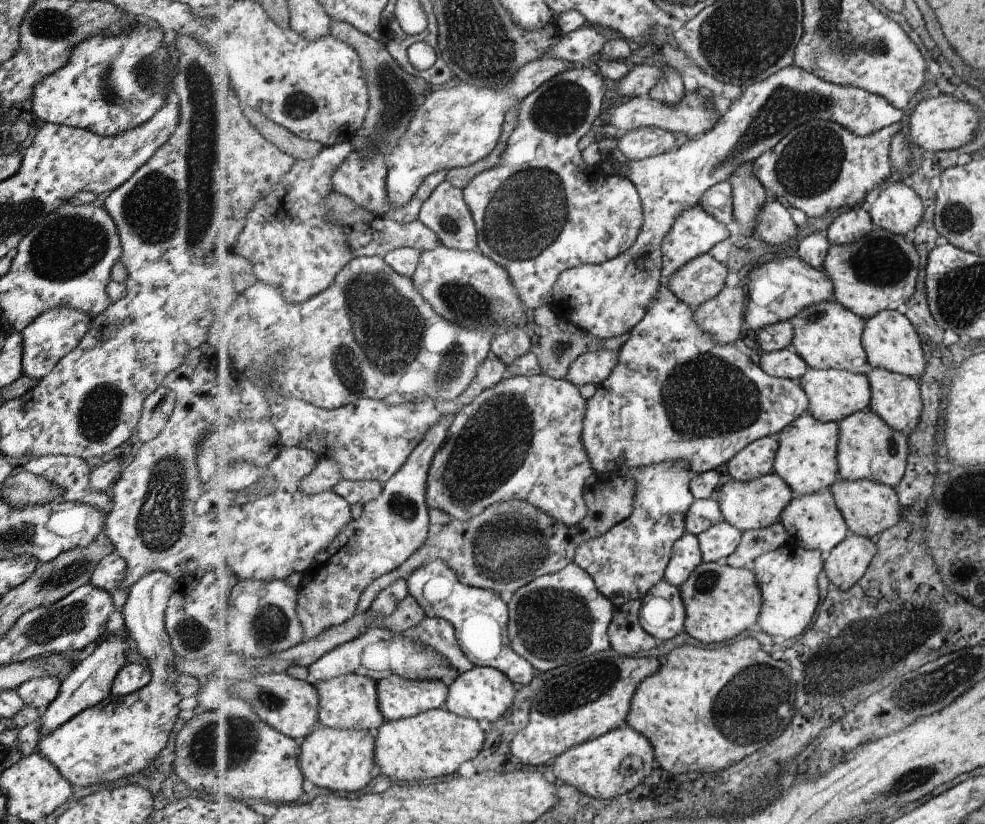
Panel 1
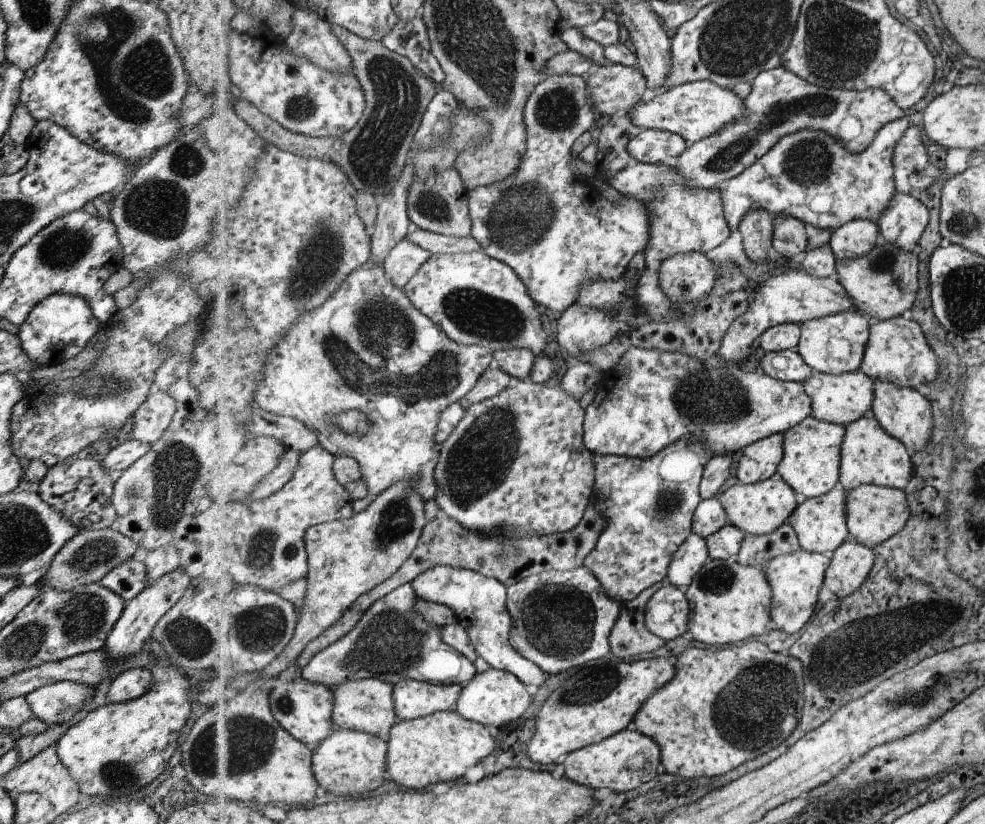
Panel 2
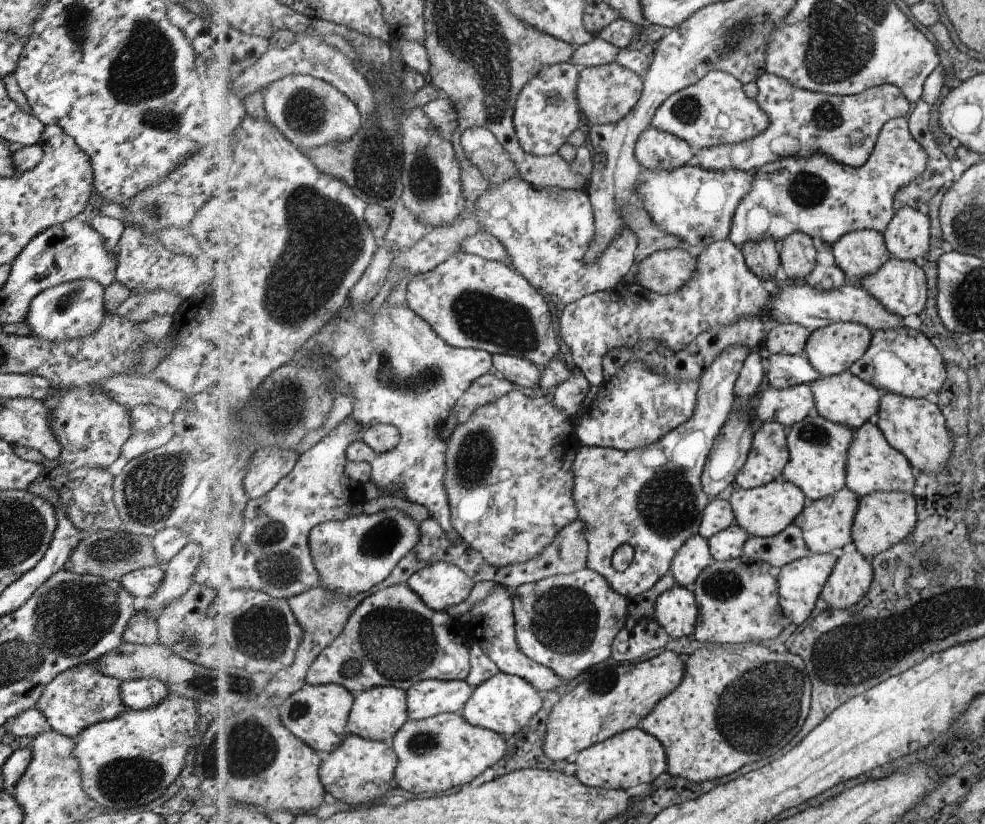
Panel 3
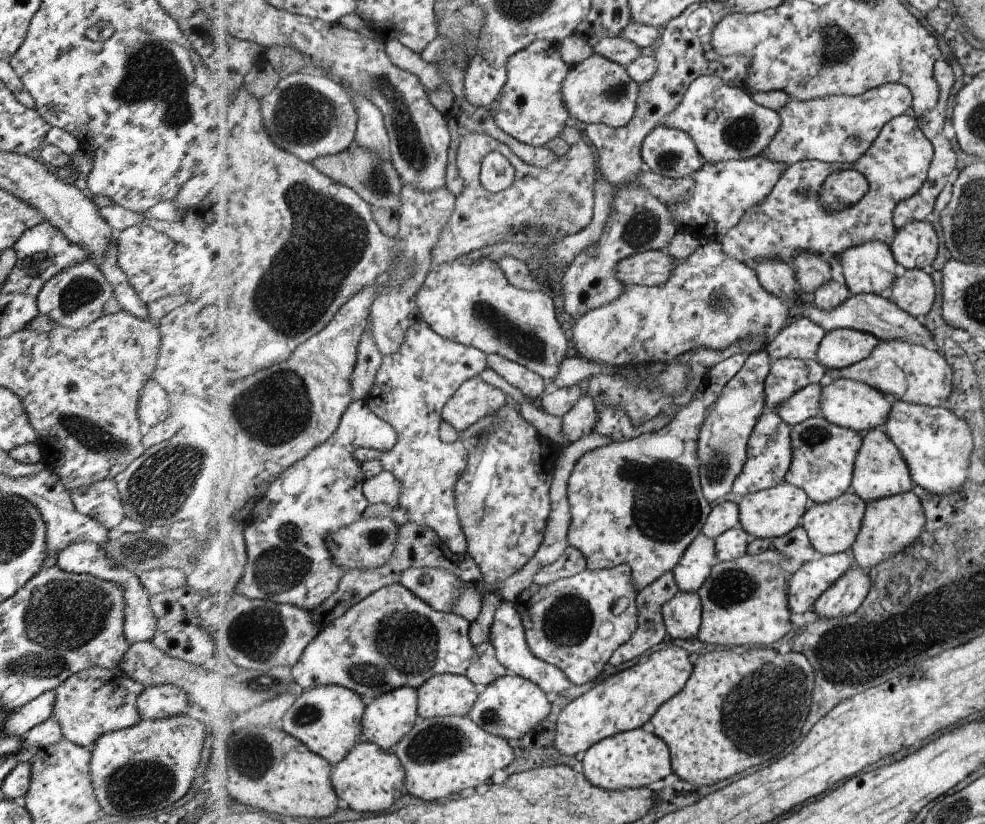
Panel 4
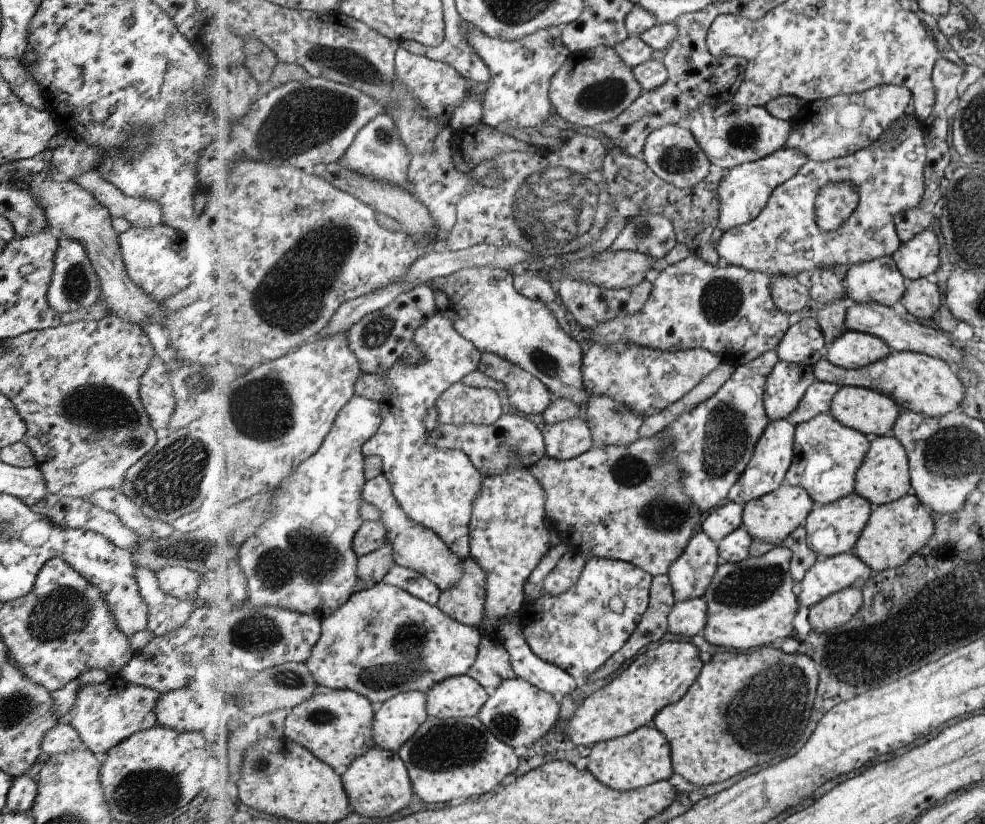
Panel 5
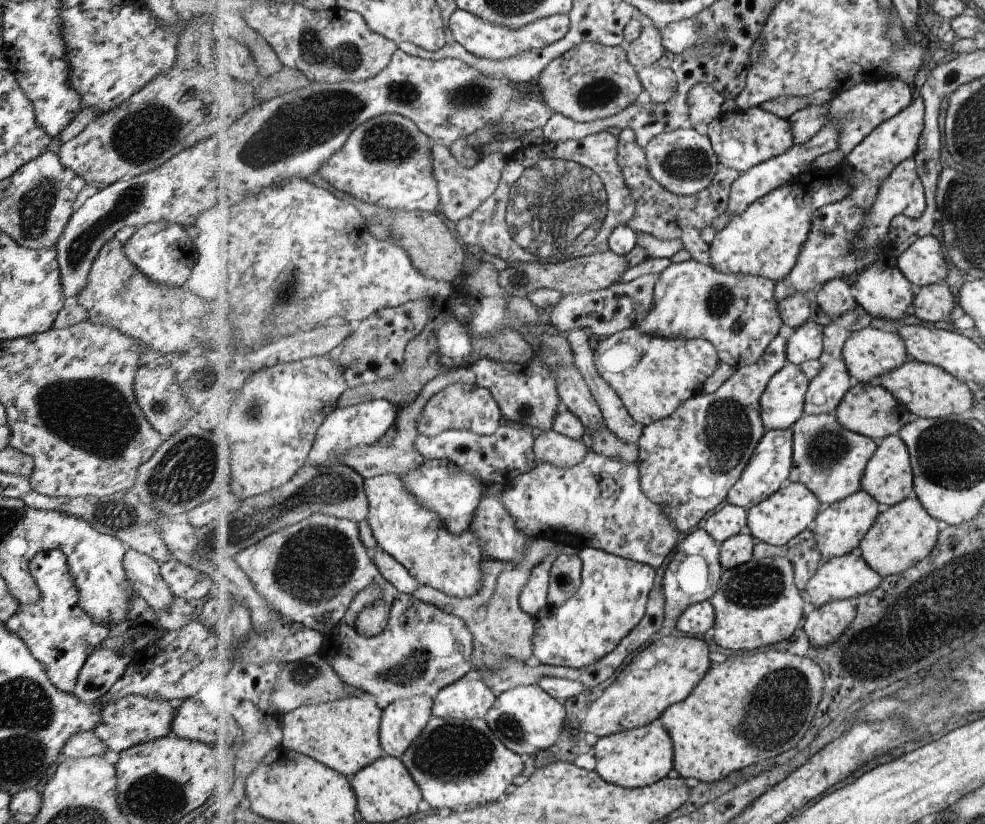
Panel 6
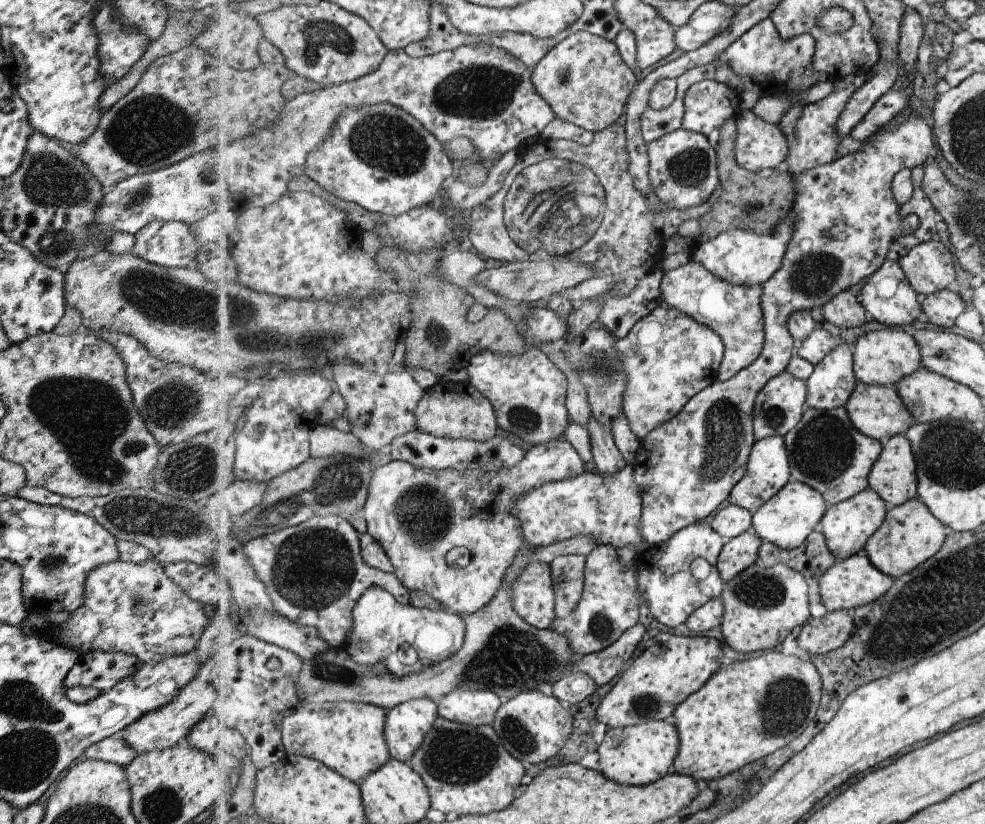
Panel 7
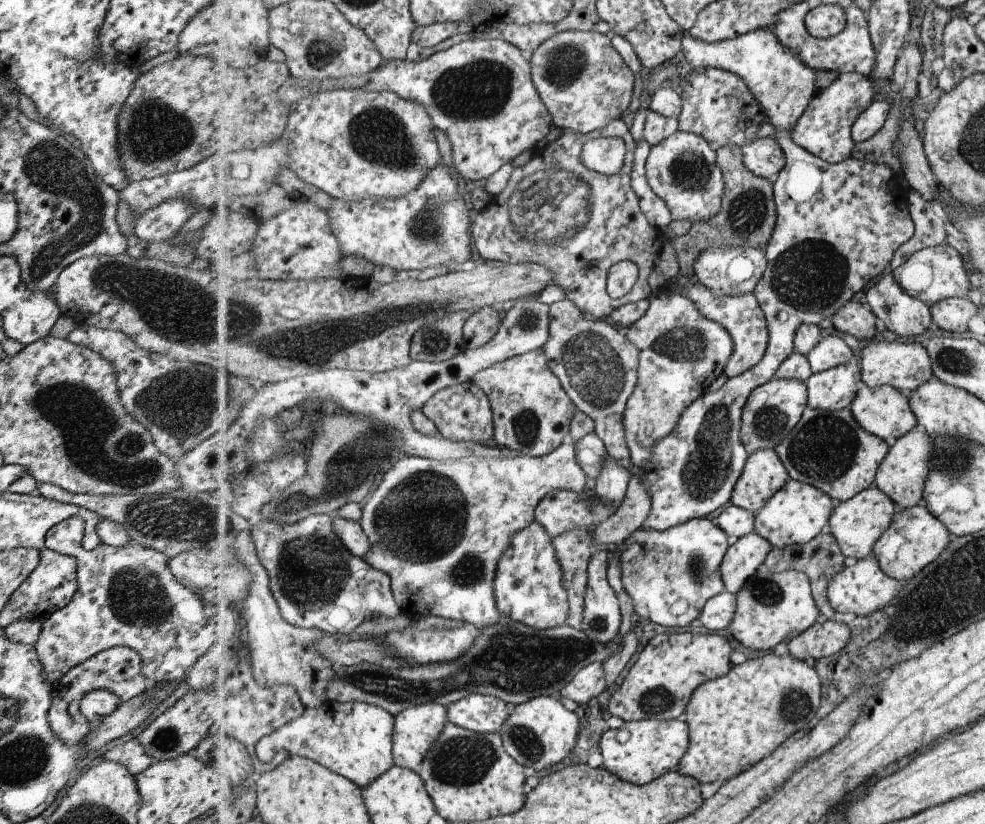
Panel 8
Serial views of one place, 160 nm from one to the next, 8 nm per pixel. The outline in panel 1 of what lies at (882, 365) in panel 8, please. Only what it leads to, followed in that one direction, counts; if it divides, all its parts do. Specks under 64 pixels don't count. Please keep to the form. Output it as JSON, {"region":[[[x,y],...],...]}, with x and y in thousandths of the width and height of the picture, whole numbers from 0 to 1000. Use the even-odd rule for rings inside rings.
{"region":[[[838,365],[816,374],[803,391],[806,396],[805,422],[823,448],[860,448],[882,455],[887,448],[877,421],[880,388],[852,365]]]}

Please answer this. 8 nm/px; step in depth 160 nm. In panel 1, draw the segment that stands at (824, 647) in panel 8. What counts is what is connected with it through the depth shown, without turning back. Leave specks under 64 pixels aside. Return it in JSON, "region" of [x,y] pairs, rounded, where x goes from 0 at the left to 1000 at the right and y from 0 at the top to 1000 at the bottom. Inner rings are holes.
{"region":[[[863,647],[841,675],[837,693],[845,711],[866,714],[880,694],[890,672],[890,659],[876,649]]]}

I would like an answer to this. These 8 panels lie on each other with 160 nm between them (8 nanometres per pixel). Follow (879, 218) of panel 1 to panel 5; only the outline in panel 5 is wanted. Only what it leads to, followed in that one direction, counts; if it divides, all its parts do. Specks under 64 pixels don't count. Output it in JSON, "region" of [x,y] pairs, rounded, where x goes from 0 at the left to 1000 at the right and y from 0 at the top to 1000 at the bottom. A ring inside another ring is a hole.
{"region":[[[944,278],[929,286],[927,291],[915,295],[908,314],[922,341],[937,336],[945,337],[953,328],[953,286]]]}

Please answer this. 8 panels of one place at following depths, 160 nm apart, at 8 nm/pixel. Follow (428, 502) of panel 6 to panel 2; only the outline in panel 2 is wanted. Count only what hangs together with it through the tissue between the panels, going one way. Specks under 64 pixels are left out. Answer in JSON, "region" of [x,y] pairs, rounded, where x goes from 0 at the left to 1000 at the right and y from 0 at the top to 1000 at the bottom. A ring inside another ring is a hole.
{"region":[[[371,320],[363,329],[357,330],[350,339],[350,342],[343,350],[342,354],[336,358],[324,374],[308,380],[301,392],[293,399],[288,409],[282,415],[281,422],[274,425],[272,438],[268,449],[268,458],[264,462],[260,488],[266,495],[280,504],[297,506],[308,513],[313,521],[322,524],[322,536],[330,546],[334,546],[340,553],[353,553],[364,561],[364,570],[368,581],[374,587],[377,601],[385,602],[394,592],[407,584],[418,584],[422,589],[422,597],[426,598],[430,607],[440,607],[444,602],[445,590],[442,580],[442,572],[447,559],[447,542],[443,536],[443,527],[447,513],[448,501],[459,490],[466,489],[472,479],[475,479],[484,468],[486,460],[495,450],[502,436],[502,425],[486,419],[467,419],[458,413],[454,404],[438,388],[431,380],[428,380],[410,352],[403,350],[394,339],[393,330],[389,322]],[[354,498],[368,498],[375,507],[375,522],[373,524],[349,524],[345,517],[332,515],[334,507],[352,500]]]}

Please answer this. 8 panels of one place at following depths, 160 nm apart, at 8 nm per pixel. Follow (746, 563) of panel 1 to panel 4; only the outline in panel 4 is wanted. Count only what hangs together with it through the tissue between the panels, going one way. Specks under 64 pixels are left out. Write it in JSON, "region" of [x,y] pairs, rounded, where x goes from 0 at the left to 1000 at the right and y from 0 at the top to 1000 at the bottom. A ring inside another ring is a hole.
{"region":[[[813,638],[791,653],[765,653],[759,663],[759,672],[772,674],[785,666],[794,670],[794,686],[803,699],[811,694],[816,684],[821,684],[830,676],[819,643]]]}

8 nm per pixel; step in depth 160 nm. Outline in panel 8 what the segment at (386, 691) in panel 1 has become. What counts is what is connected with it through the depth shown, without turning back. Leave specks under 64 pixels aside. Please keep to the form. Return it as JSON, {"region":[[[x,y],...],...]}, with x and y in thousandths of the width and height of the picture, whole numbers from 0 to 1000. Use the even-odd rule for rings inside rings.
{"region":[[[482,841],[455,860],[456,874],[464,881],[488,891],[508,890],[517,871],[515,853],[503,843]]]}

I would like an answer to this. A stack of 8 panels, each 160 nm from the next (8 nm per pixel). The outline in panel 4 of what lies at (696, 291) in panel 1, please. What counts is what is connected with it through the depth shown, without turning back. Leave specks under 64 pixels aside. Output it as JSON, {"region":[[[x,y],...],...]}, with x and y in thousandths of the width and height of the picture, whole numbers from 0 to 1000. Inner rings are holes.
{"region":[[[675,303],[650,306],[630,316],[626,340],[634,347],[673,347],[682,337],[688,317]]]}

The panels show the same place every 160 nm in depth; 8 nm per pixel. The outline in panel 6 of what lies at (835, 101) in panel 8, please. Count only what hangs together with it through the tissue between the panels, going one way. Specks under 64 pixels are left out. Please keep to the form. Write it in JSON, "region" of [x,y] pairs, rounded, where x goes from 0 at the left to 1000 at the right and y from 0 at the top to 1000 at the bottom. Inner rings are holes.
{"region":[[[844,125],[823,127],[801,143],[806,160],[807,176],[819,175],[842,148]]]}

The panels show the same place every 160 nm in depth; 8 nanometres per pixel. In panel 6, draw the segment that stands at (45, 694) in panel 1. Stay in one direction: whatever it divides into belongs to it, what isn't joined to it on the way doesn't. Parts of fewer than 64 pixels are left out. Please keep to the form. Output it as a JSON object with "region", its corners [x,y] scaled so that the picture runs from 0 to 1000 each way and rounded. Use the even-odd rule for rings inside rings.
{"region":[[[131,843],[110,853],[105,853],[104,847],[98,851],[104,854],[102,875],[93,887],[111,911],[121,914],[147,899],[174,891],[173,879],[181,857],[180,851],[150,848],[141,843]]]}

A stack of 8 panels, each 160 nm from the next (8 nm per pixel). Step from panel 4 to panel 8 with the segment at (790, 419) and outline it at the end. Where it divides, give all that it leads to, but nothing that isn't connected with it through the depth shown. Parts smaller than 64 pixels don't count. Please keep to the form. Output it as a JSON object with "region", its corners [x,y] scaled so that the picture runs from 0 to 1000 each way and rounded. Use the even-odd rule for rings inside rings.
{"region":[[[855,442],[826,454],[820,466],[820,493],[839,499],[852,499],[865,492],[875,462],[874,443]]]}

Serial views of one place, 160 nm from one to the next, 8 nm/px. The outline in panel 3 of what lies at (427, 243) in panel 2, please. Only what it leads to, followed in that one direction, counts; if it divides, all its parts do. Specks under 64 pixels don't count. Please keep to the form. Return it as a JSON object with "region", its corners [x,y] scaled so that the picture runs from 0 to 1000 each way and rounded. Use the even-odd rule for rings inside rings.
{"region":[[[492,282],[469,294],[468,303],[489,311],[497,317],[505,317],[516,320],[523,325],[517,305],[512,300],[511,294],[503,285]]]}

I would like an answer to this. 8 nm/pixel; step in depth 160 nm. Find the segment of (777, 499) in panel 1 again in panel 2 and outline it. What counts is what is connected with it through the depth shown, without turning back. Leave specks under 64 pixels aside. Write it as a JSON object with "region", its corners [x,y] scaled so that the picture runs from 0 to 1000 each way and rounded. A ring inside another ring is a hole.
{"region":[[[789,576],[761,589],[748,585],[731,602],[731,608],[739,621],[740,633],[757,647],[780,649],[799,636],[803,625],[809,619],[812,612],[807,604],[807,598],[808,595],[804,589]]]}

